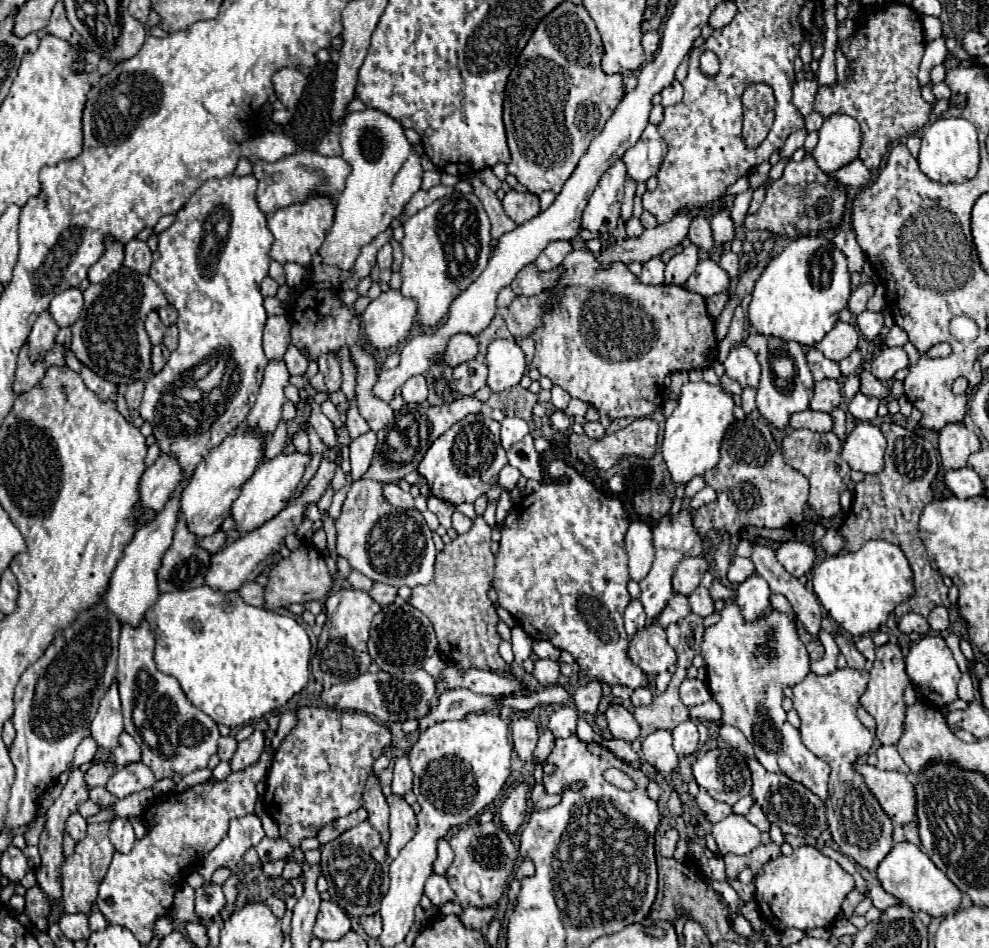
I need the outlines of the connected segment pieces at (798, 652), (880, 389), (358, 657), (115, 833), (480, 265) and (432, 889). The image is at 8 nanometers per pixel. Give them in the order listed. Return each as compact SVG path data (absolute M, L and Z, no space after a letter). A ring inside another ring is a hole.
M714 580L710 588L714 601L724 600L722 618L712 628L706 628L702 642L702 656L708 668L708 686L724 714L722 722L736 726L744 732L756 750L758 762L770 770L786 774L788 778L804 784L818 798L828 796L830 768L824 760L814 756L800 740L800 732L786 720L782 708L782 688L794 686L806 678L810 660L804 644L798 638L796 624L782 612L768 612L762 620L746 622L734 602L734 592Z
M862 372L862 374L860 374L860 380L862 380L860 390L862 390L864 394L874 396L874 398L880 398L880 400L888 396L888 388L886 388L876 376L872 376L872 372Z
M342 588L338 592L332 592L326 600L326 616L328 622L322 628L322 634L318 638L318 650L312 658L312 674L316 676L316 682L324 688L330 688L334 684L358 678L362 672L368 670L368 664L372 658L366 650L368 630L374 614L380 612L380 606L368 596L368 592L354 590L354 588Z
M114 818L110 822L110 842L114 844L114 848L122 854L132 850L134 844L134 830L132 824L128 822L128 818Z
M454 190L452 194L432 202L424 210L410 216L404 222L404 232L406 232L406 236L400 242L402 256L404 256L402 266L400 266L400 272L404 276L402 296L412 298L418 304L416 324L420 324L422 328L432 328L432 326L440 324L440 320L446 316L454 296L462 294L482 274L484 266L488 264L490 240L492 240L490 238L490 222L488 222L488 216L486 216L480 200L474 194L462 194L462 192Z
M430 874L428 880L426 880L426 886L424 886L424 894L432 900L432 904L440 906L444 902L450 902L454 898L454 890L448 886L446 882L446 876L440 876L440 874Z

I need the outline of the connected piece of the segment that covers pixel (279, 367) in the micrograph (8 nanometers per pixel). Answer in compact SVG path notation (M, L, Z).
M270 360L266 364L264 380L262 380L256 404L246 418L248 428L258 428L260 432L276 430L282 418L282 406L286 404L284 388L290 384L288 380L290 380L290 372L284 360Z

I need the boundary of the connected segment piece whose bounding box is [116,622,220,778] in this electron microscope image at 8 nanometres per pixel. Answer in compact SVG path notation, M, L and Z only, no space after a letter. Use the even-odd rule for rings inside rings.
M146 622L138 628L122 626L116 680L122 700L124 730L140 744L142 764L148 766L156 778L172 778L174 774L186 776L196 768L206 768L208 758L216 754L220 738L218 726L186 698L176 678L156 668L154 636Z

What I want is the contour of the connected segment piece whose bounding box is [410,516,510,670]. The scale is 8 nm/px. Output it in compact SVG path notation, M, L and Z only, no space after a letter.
M476 516L470 532L460 534L436 556L436 576L426 586L416 586L412 590L410 604L424 612L438 636L442 654L448 662L460 668L480 668L480 670L510 670L508 664L498 654L500 636L496 632L498 614L488 598L490 582L494 576L494 554L490 552L490 526L484 516Z

